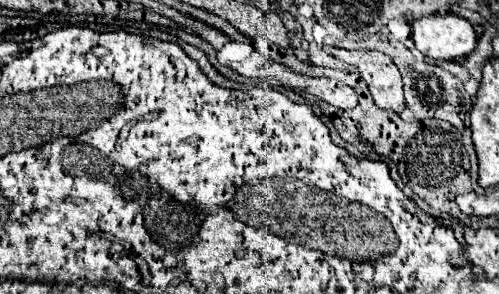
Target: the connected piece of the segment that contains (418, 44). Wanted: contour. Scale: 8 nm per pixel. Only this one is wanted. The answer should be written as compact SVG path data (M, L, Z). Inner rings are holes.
M425 16L413 24L415 48L435 60L465 58L477 48L477 34L473 24L461 16Z

